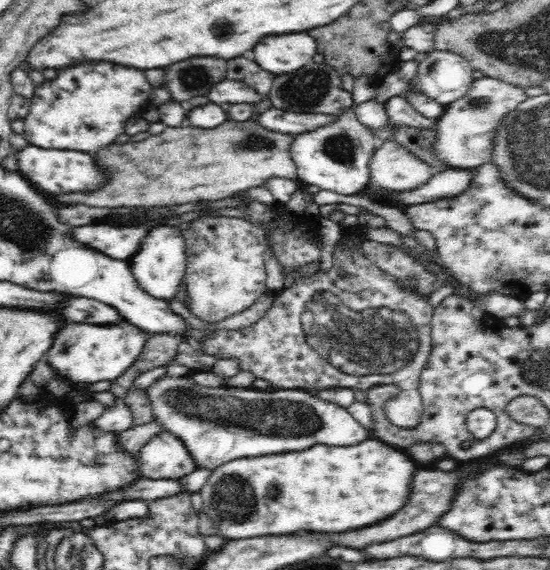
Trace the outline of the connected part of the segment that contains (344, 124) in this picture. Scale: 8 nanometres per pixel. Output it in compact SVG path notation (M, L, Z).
M361 76L354 82L354 106L350 106L338 115L338 120L330 126L295 135L292 143L292 160L298 169L299 182L302 185L318 186L318 189L331 190L342 196L358 194L371 184L370 162L378 146L375 135L367 130L355 116L354 108L378 97L373 84L367 76Z

